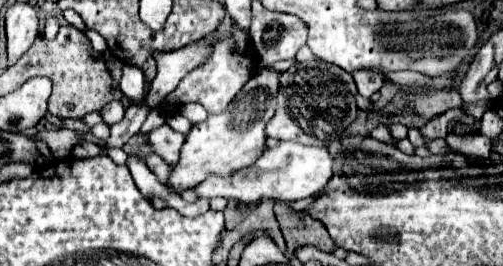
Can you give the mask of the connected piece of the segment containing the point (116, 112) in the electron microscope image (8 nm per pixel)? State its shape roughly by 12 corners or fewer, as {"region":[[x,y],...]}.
{"region":[[111,101],[101,109],[107,125],[123,119],[121,101]]}

